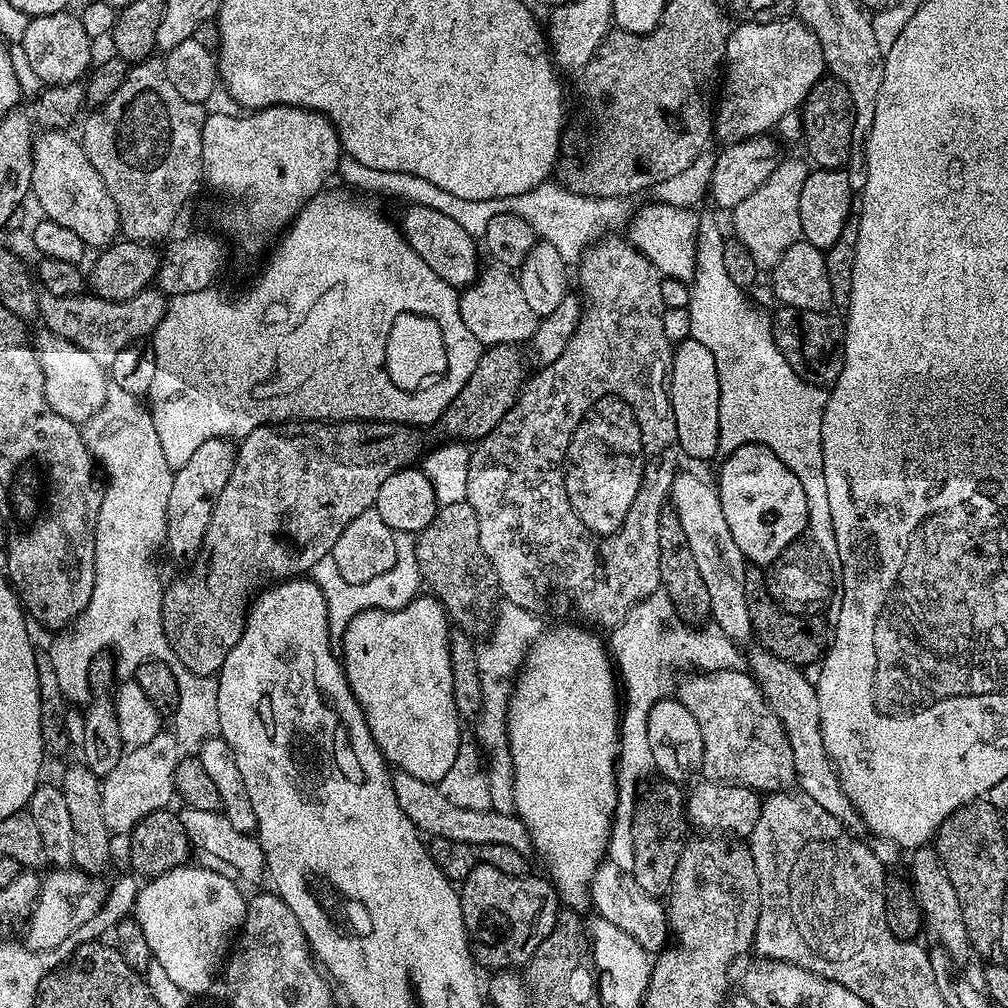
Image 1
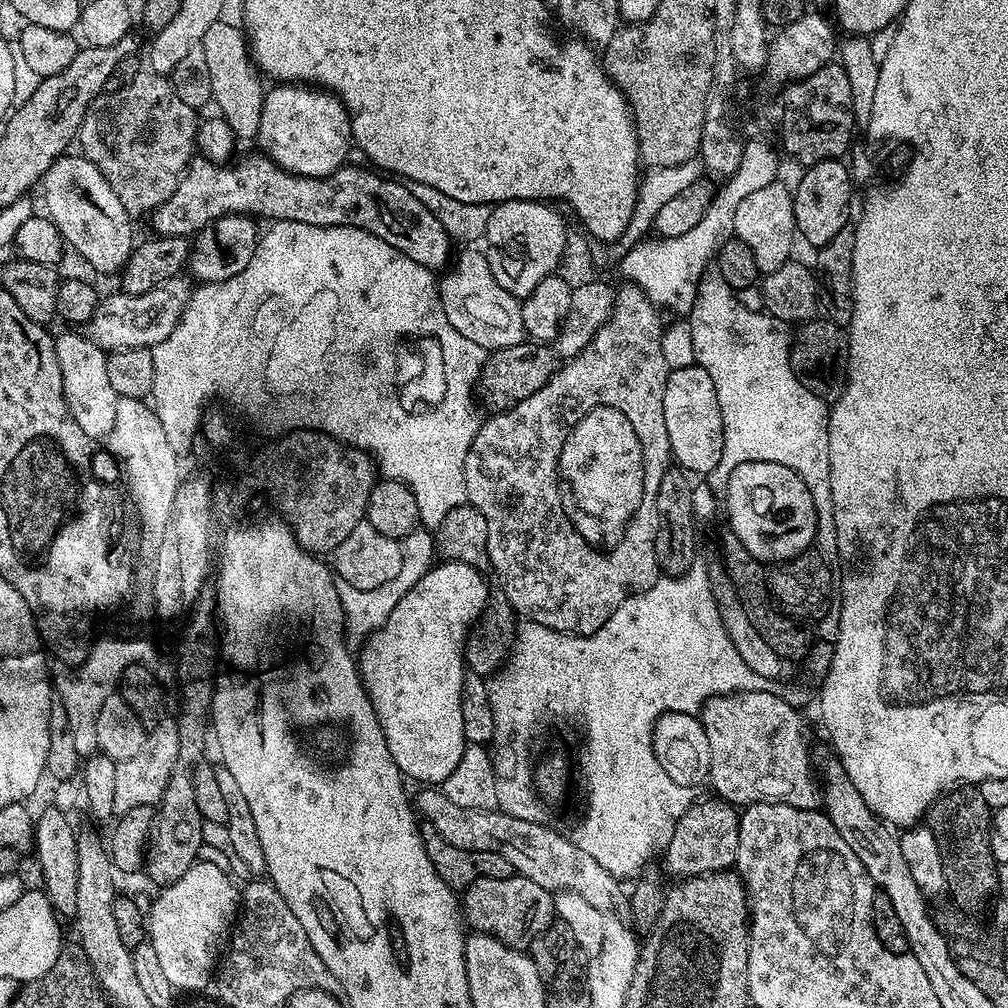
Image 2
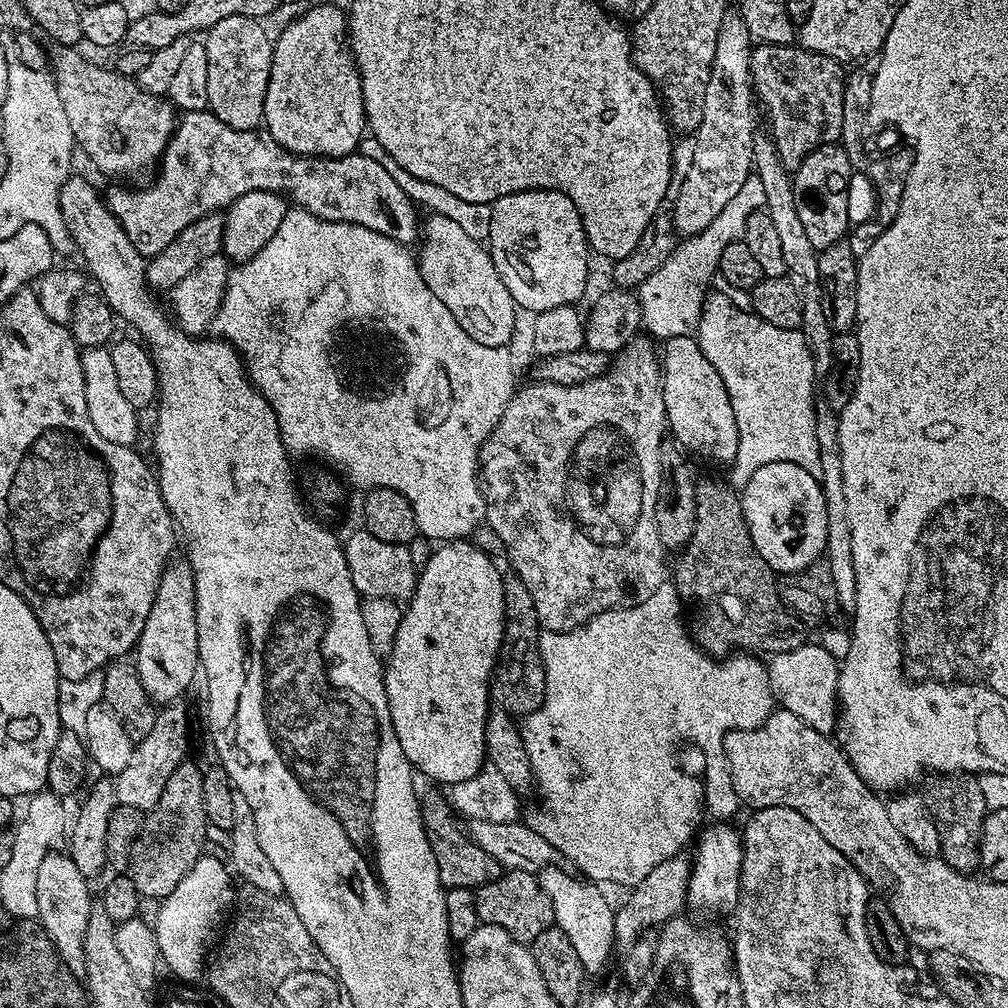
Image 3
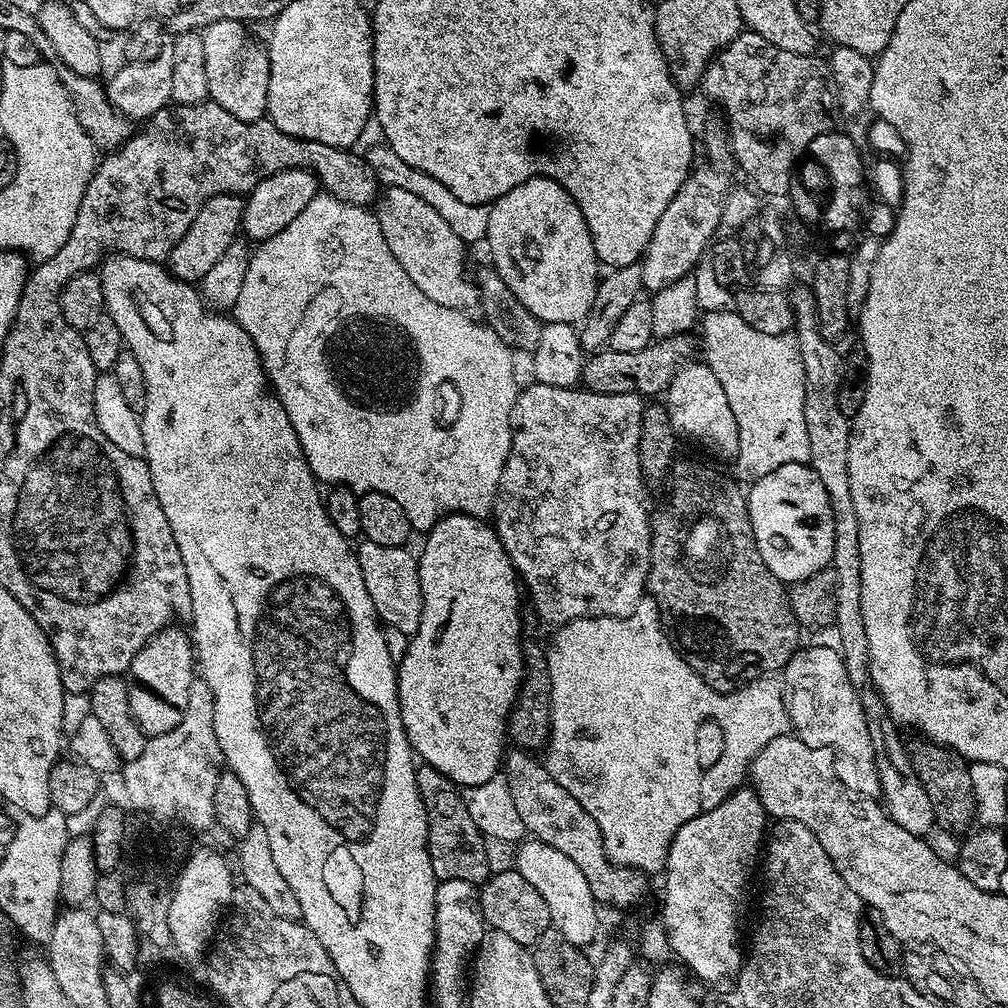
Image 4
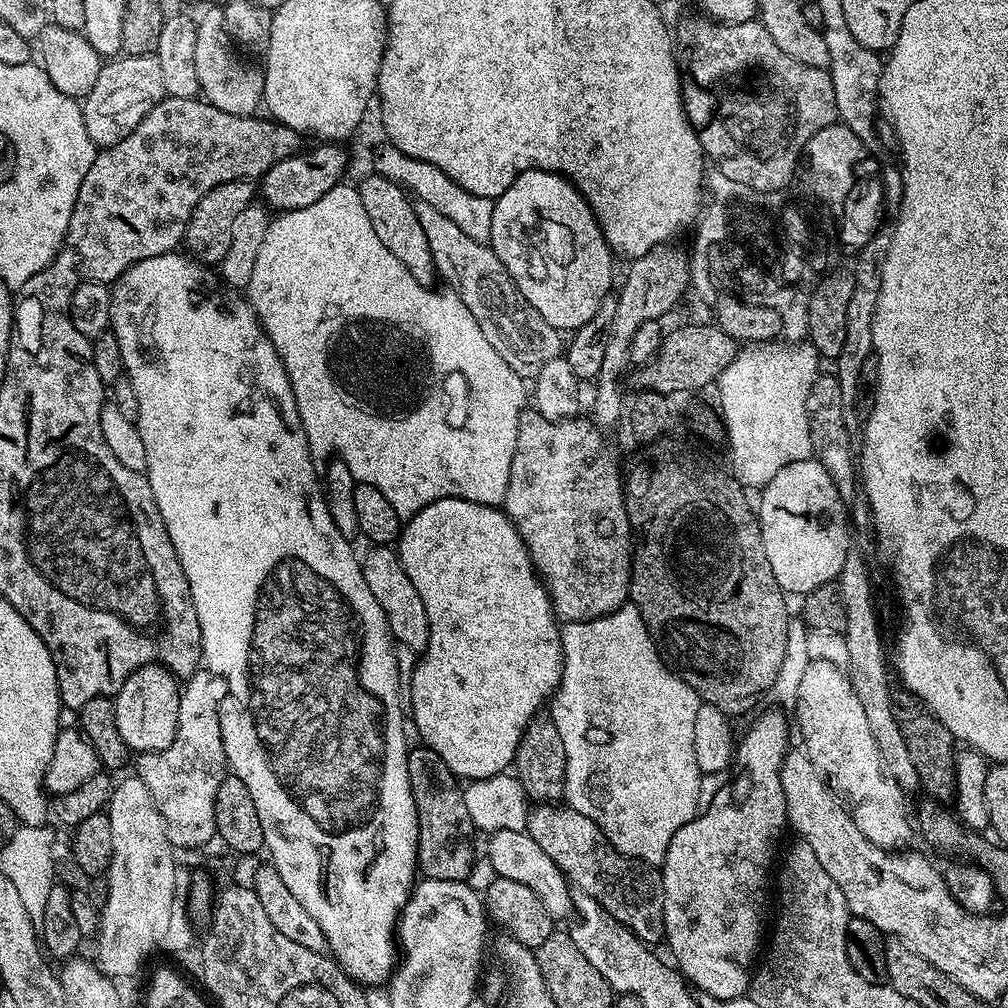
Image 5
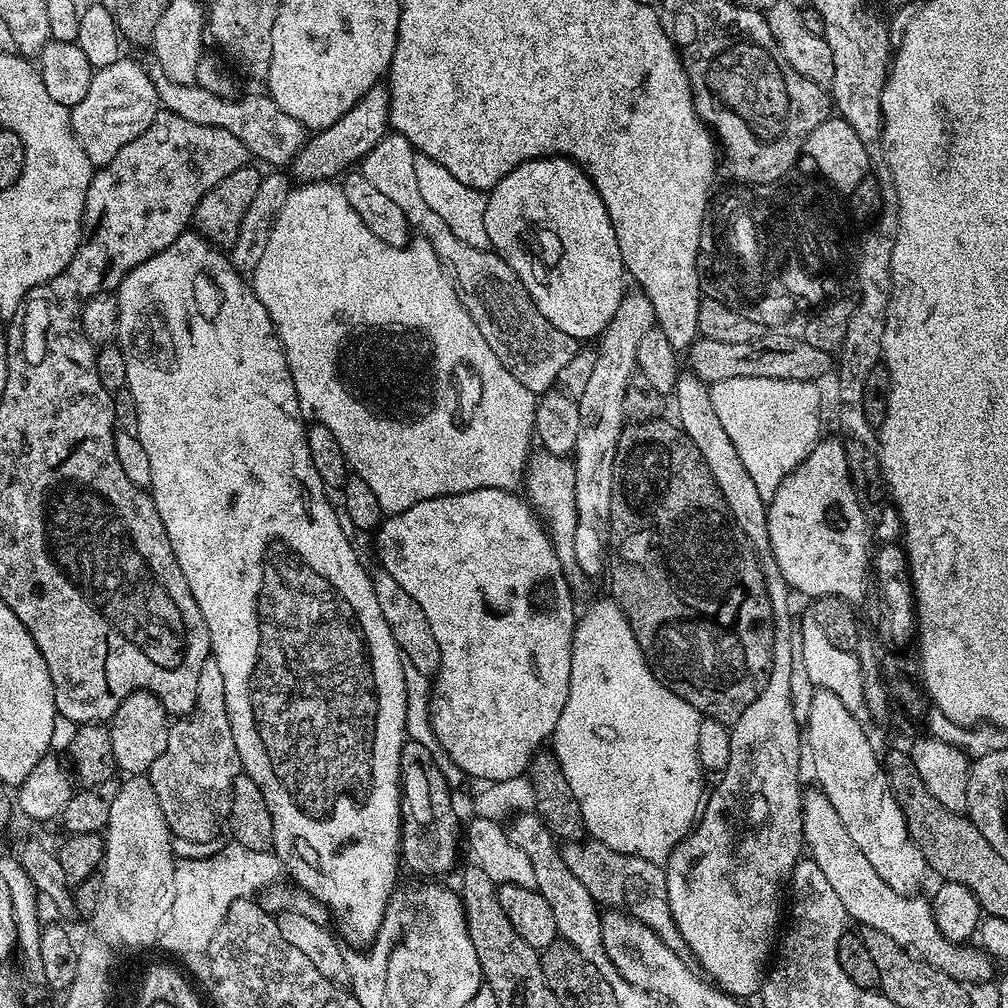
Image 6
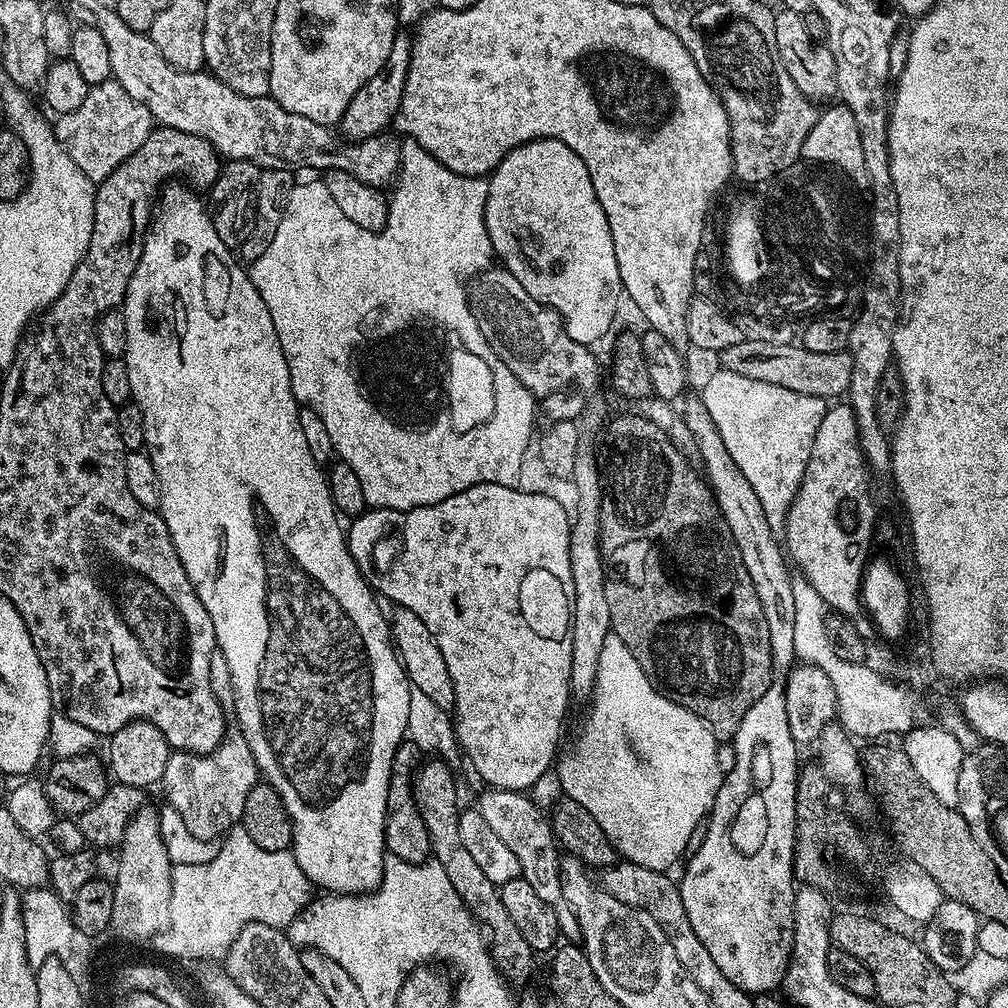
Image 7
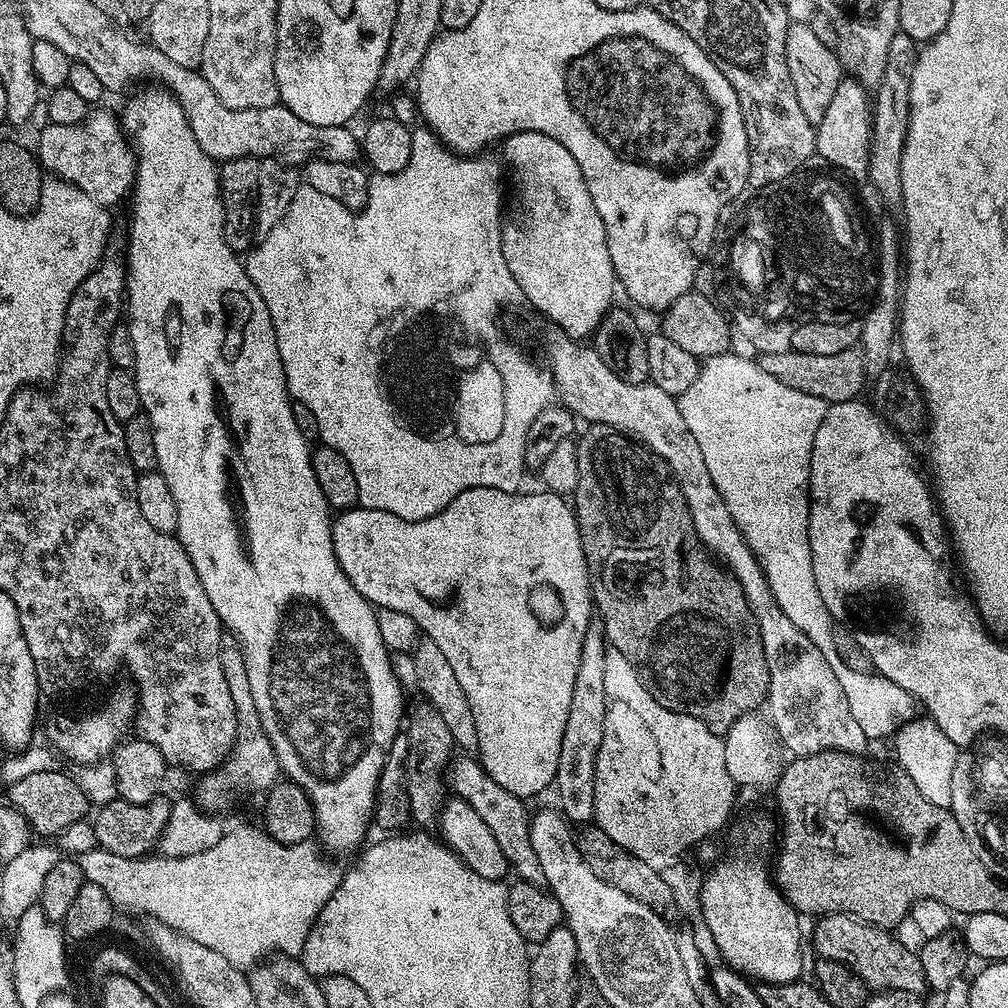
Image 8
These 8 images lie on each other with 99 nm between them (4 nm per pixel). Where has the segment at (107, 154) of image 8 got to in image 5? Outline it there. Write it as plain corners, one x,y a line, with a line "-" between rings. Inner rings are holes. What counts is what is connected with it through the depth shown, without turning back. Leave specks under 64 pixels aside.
117,55
103,65
93,88
83,97
84,125
86,134
96,144
97,149
109,148
112,144
122,142
154,110
158,101
166,93
162,86
162,69
158,67
158,58
151,56

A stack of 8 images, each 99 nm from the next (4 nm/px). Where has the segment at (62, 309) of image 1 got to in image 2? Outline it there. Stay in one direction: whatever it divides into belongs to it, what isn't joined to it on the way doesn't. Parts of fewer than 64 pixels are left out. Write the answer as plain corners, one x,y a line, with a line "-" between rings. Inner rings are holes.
181,274
154,290
146,290
146,294
130,294
120,290
117,291
117,296
105,295
96,307
94,318
86,326
86,335
109,354
127,348
152,349
155,344
174,334
174,328
178,326
186,310
193,289
193,281

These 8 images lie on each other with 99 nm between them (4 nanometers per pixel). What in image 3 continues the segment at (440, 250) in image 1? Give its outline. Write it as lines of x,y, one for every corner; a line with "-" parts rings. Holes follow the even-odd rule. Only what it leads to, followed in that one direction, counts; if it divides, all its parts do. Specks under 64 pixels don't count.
211,110
186,112
179,117
176,131
158,161
156,174
156,184
149,188
112,188
108,196
106,192
108,208
114,218
118,218
122,230
126,230
130,242
134,242
145,258
166,250
166,246
170,246
186,226
198,222
198,218
226,210
235,200
242,198
242,194
254,190
283,193
295,207
305,208
326,222
366,226
366,230
374,230
374,234
382,234
405,246
415,245
422,236
422,220
416,217
417,205
399,188
382,163
363,157
358,151
349,156
299,156
281,146
271,132
255,128
235,129
220,121

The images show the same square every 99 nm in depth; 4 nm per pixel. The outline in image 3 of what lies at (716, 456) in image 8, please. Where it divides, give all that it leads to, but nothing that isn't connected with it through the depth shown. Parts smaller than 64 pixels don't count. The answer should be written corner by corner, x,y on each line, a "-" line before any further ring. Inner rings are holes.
709,291
694,333
694,340
700,343
699,353
725,383
734,410
738,450
730,465
730,483
737,490
744,489
754,470
770,462
794,462
819,477
815,434
818,375
811,348
800,330
774,326
744,308
739,308
724,292

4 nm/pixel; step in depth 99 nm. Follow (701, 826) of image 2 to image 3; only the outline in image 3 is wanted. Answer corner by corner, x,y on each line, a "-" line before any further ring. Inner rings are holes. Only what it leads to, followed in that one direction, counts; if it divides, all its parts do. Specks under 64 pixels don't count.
687,855
671,856
661,865
654,866
654,870
650,870
650,874
646,874
646,878
642,878
642,882
627,893
628,904
615,909
614,938
617,949
626,950
645,932
659,929
673,916
681,915
688,899
691,873
692,861

